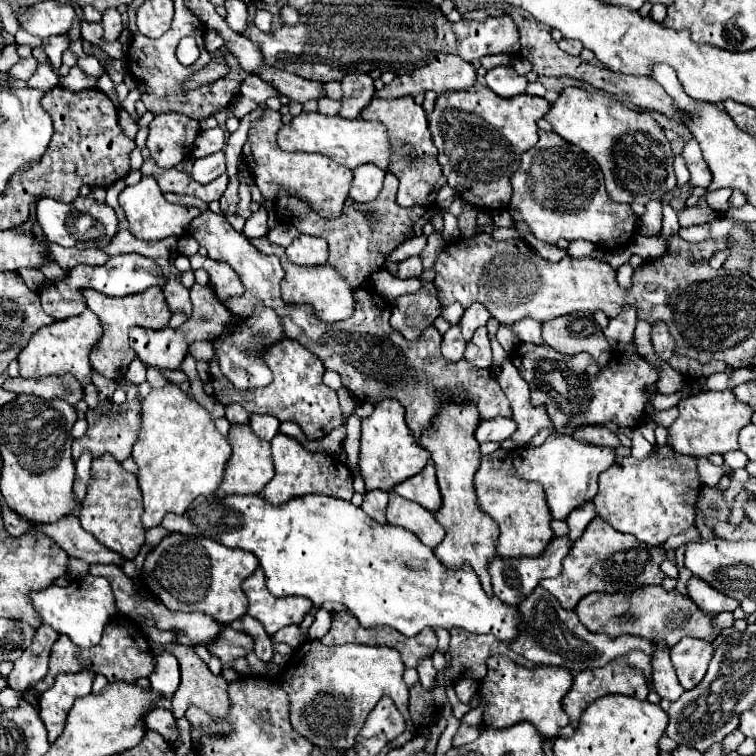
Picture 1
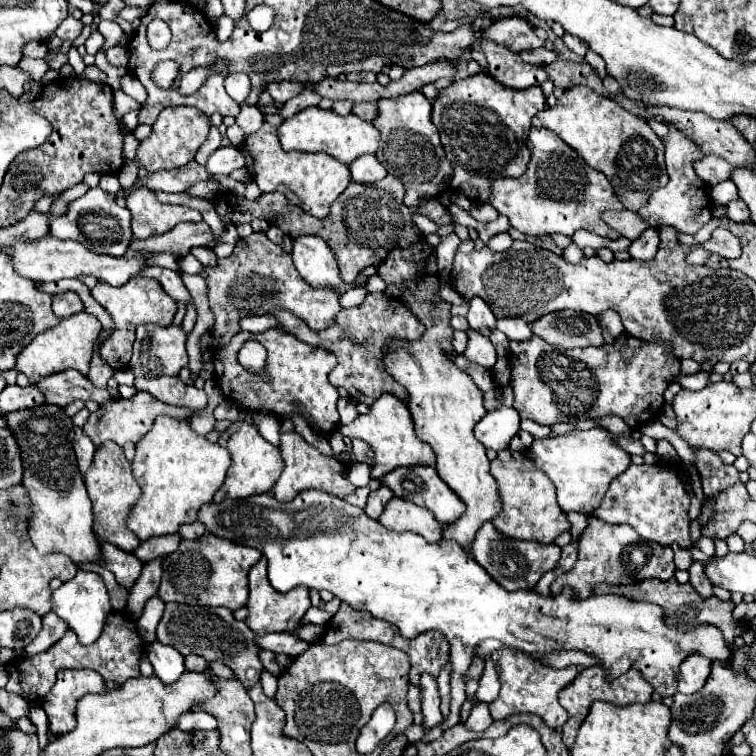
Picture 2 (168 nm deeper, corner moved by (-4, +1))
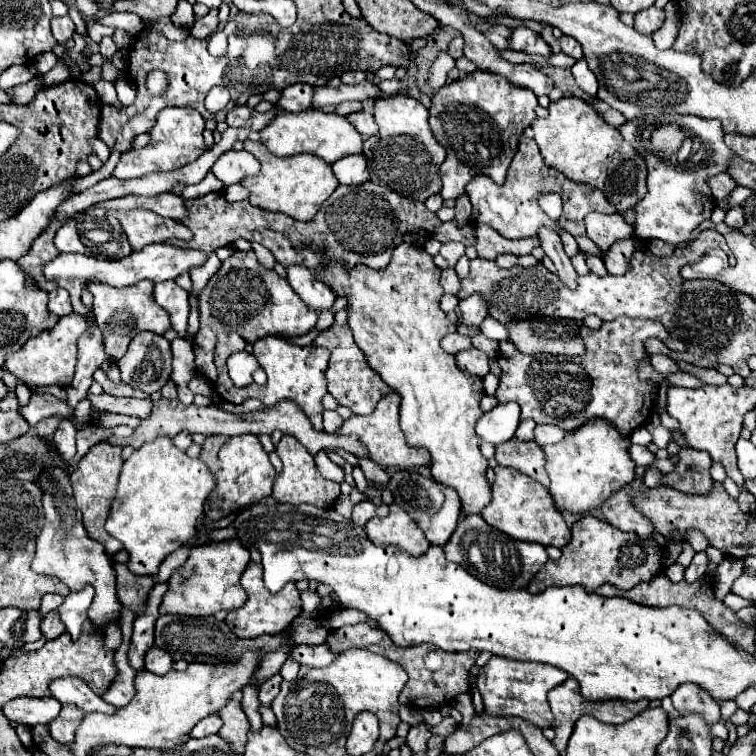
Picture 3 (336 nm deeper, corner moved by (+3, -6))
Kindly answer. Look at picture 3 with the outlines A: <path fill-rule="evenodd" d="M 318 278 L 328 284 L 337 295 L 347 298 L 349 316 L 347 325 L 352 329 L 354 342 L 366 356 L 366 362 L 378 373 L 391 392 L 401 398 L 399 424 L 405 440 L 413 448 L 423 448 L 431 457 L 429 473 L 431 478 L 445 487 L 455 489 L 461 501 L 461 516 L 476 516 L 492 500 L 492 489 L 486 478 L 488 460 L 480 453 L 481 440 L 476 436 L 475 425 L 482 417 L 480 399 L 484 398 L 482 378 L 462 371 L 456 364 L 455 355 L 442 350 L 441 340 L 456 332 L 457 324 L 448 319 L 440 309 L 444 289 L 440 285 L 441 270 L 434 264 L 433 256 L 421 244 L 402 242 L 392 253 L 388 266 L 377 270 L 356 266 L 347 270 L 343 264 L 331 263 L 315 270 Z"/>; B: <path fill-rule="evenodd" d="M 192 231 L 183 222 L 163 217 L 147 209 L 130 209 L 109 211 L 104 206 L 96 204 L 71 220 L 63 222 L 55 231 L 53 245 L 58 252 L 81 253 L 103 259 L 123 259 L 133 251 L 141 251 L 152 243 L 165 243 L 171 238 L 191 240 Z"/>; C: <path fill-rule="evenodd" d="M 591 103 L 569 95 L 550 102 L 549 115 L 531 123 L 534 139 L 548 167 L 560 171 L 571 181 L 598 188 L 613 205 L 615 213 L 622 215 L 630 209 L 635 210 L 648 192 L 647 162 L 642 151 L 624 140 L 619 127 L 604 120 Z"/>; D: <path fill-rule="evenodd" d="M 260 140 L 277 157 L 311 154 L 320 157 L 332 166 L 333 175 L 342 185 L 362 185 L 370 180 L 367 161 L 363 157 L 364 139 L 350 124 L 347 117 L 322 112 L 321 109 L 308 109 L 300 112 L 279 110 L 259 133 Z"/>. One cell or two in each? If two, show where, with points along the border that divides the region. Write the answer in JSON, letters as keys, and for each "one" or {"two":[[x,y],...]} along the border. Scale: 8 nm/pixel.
{"A":"one","B":{"two":[[113,212],[124,231],[133,249]]},"C":"one","D":{"two":[[362,155],[343,156],[331,165]]}}

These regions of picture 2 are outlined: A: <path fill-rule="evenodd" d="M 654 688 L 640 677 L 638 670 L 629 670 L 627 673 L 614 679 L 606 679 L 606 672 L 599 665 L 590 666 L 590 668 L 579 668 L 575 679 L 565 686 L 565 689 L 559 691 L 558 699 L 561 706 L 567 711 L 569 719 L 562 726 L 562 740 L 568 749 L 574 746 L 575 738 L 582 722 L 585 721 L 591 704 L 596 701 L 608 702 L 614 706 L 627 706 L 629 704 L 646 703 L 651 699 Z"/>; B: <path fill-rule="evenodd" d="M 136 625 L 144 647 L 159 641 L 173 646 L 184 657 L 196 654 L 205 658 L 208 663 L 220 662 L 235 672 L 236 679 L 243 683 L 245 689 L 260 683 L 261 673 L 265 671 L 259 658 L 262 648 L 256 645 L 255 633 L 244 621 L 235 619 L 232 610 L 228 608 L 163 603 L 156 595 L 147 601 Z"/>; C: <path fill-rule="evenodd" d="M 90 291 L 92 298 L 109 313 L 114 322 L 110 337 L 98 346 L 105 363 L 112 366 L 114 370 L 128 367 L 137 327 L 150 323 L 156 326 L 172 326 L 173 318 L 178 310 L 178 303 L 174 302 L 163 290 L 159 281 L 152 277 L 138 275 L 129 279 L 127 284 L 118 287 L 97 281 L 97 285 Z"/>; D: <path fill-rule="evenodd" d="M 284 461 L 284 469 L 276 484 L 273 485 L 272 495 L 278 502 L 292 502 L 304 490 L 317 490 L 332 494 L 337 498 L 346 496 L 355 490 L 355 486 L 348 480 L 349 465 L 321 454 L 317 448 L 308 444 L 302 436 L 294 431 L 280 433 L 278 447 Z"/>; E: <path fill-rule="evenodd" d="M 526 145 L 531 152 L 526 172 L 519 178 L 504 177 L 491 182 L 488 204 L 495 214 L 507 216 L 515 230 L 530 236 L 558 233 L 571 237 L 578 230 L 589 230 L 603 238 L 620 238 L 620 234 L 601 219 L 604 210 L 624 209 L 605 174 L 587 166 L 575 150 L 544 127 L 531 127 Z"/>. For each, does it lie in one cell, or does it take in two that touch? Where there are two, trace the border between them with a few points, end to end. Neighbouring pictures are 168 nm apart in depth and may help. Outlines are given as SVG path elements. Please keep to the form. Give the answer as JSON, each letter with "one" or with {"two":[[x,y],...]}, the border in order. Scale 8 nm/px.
{"A":"one","B":{"two":[[166,603],[155,633],[157,640]]},"C":"one","D":"one","E":"one"}

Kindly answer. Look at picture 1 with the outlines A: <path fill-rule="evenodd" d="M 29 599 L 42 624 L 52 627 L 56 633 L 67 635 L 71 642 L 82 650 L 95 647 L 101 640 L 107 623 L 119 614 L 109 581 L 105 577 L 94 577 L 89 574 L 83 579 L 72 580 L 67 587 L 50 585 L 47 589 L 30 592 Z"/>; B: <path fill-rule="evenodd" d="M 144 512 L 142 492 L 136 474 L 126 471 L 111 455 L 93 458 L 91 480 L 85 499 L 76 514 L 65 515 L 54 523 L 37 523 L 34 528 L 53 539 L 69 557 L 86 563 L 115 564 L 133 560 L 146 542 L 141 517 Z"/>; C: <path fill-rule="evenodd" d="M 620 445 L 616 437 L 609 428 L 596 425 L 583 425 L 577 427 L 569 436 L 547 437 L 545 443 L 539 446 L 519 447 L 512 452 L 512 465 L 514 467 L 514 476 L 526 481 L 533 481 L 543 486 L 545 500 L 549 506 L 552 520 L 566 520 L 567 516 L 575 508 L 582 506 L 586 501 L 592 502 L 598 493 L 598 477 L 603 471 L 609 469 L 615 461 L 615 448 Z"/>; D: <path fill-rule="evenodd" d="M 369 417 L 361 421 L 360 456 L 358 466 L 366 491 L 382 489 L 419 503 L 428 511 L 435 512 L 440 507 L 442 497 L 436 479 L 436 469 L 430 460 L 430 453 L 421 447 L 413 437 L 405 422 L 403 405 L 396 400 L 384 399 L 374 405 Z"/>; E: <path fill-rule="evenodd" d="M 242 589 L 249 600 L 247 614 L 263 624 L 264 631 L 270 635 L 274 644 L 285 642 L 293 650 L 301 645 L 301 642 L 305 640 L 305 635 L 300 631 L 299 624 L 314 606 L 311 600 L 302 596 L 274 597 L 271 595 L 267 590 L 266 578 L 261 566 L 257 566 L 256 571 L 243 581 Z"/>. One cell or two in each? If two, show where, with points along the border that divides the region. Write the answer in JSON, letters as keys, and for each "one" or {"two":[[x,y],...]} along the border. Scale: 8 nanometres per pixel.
{"A":"one","B":{"two":[[78,513],[80,525],[123,559]]},"C":{"two":[[567,436],[579,442],[606,445],[613,448]]},"D":{"two":[[430,460],[418,472],[398,484],[393,491]]},"E":{"two":[[298,626],[296,624],[284,626],[271,637]]}}

